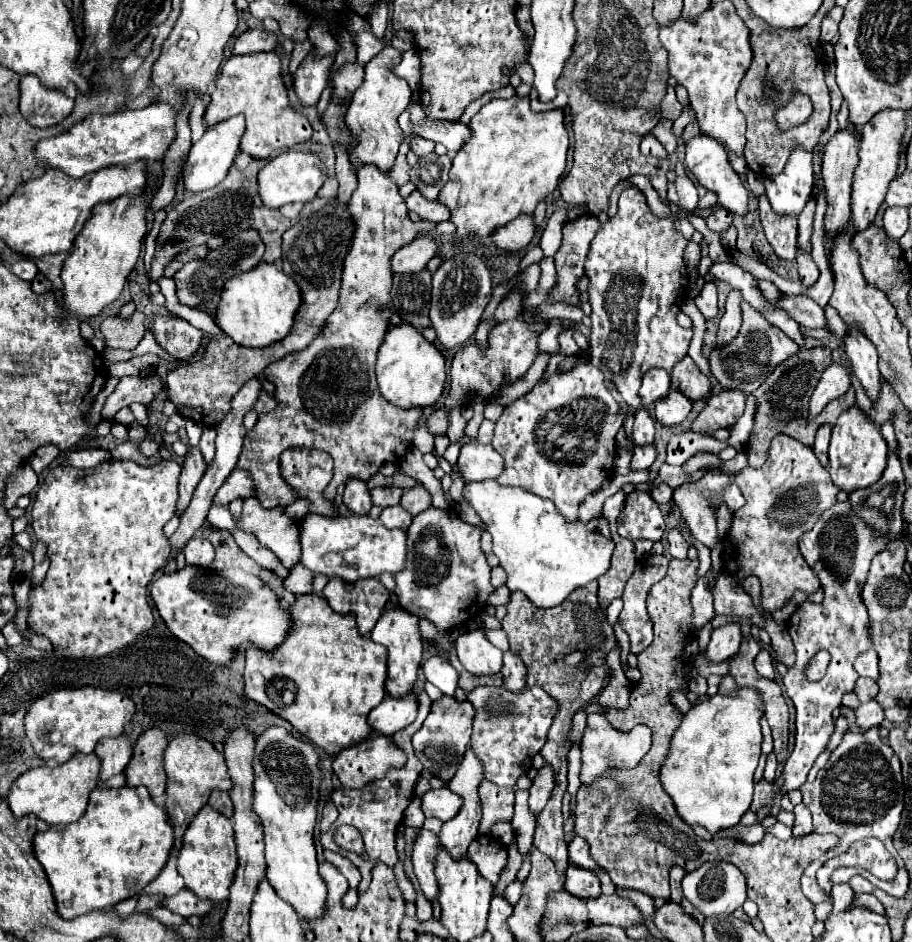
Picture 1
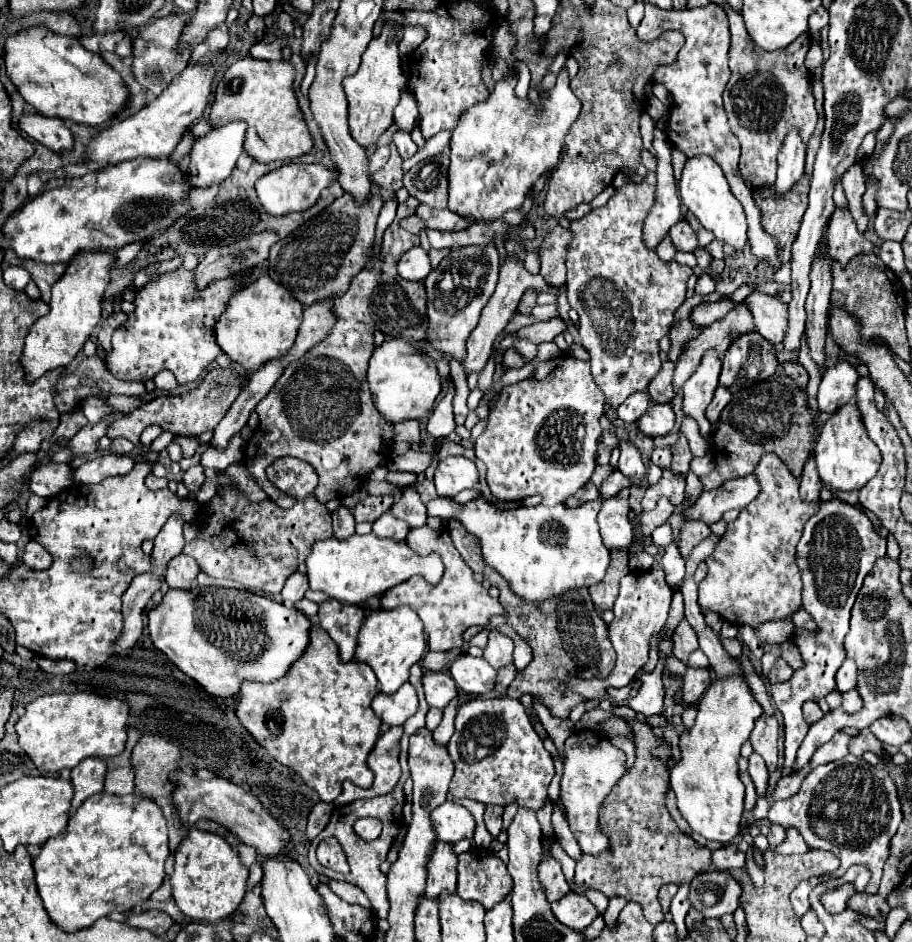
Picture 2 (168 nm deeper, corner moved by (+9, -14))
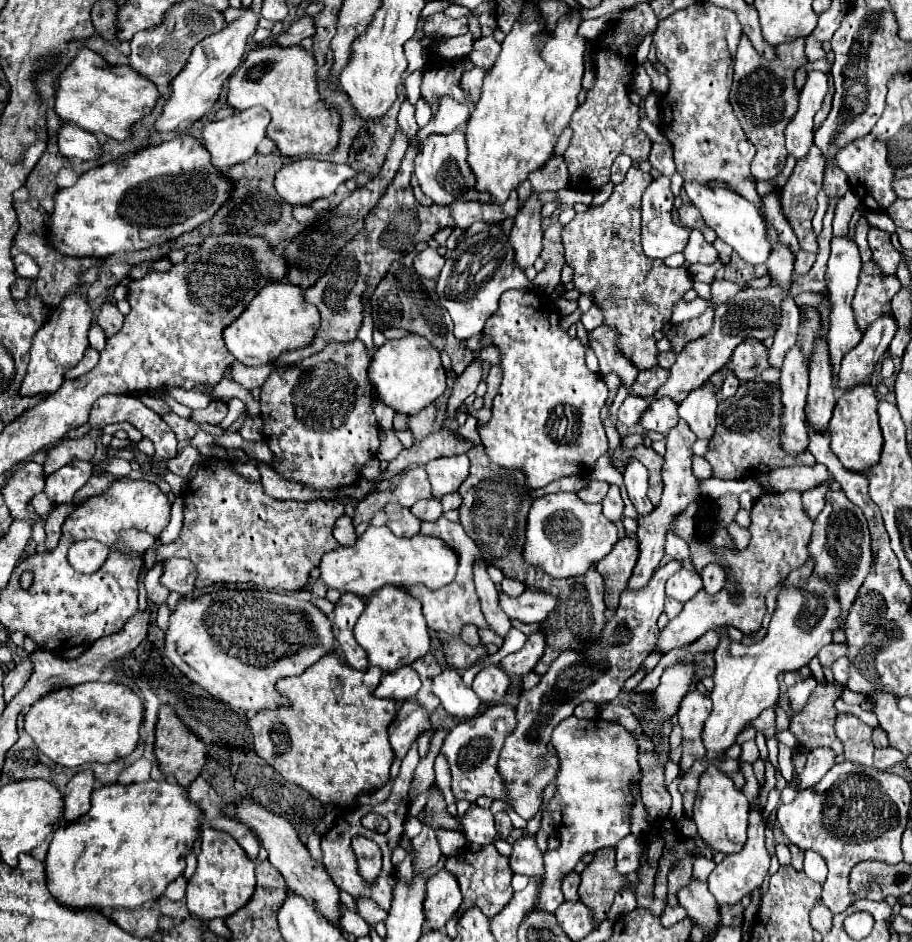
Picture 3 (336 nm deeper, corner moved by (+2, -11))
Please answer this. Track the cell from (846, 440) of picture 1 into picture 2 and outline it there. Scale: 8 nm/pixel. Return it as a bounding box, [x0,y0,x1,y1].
[816,403,880,491]

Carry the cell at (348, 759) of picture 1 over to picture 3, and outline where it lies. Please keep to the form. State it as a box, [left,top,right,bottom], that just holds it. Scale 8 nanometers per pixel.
[389,700,431,758]

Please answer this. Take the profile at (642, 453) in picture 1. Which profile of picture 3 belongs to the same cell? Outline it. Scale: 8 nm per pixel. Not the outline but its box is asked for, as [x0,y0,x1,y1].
[577,480,609,502]

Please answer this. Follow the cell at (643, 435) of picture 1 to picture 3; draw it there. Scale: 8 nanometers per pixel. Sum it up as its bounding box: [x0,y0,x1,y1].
[623,458,653,514]

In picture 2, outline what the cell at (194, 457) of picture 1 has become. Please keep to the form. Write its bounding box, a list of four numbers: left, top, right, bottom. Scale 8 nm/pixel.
[150,515,184,577]

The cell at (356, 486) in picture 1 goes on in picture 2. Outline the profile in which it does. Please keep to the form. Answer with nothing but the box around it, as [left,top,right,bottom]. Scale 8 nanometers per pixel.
[332,507,354,539]

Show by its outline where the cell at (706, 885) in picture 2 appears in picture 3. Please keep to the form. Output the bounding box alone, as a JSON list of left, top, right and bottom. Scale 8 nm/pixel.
[709,800,769,906]

